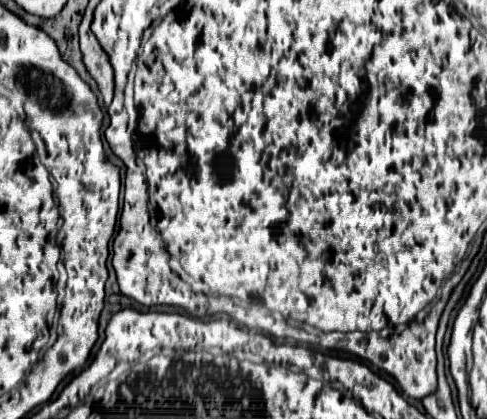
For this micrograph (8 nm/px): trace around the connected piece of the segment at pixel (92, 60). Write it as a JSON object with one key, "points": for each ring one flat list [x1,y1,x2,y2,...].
{"points":[[81,22,79,42,81,42,81,52,83,52,83,62,89,70,89,74,99,84,105,106,109,106,111,98,113,98,113,66,109,62,107,52,101,48,97,36,93,34,91,22]]}

